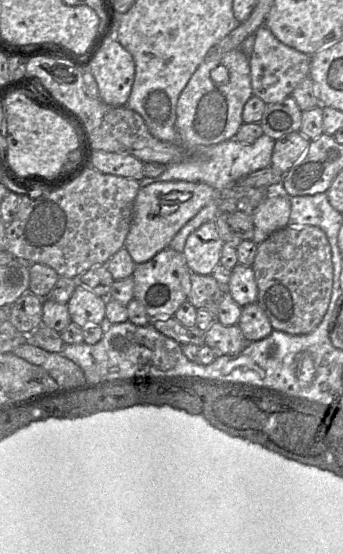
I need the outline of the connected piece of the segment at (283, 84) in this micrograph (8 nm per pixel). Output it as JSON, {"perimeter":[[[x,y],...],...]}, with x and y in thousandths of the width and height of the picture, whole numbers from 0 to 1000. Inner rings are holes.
{"perimeter":[[[761,47],[743,58],[743,76],[726,105],[738,171],[776,188],[810,186],[848,173],[872,150],[904,137],[907,101],[828,79],[776,47]]]}

